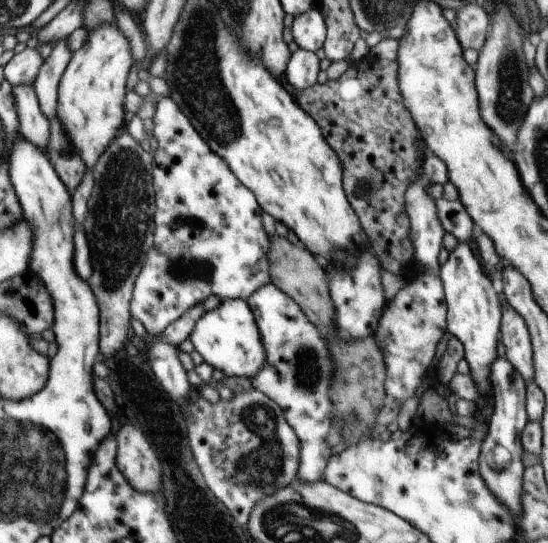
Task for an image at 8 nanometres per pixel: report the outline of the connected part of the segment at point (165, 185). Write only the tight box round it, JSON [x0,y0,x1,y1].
[130,97,271,338]

